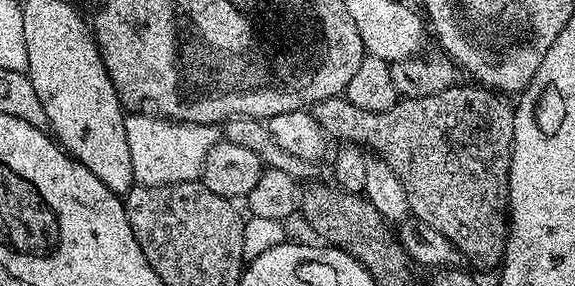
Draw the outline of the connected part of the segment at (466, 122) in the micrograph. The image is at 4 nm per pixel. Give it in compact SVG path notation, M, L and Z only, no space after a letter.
M462 82L453 88L440 90L440 94L399 99L398 103L388 110L380 110L379 112L360 110L360 106L352 106L352 102L348 102L345 95L333 96L324 102L315 104L312 115L331 141L342 140L338 142L345 142L350 146L365 146L373 155L378 156L383 163L390 166L392 172L399 178L401 185L404 186L413 219L423 220L428 226L432 226L432 230L440 230L440 234L444 234L444 238L448 238L448 242L452 242L456 246L456 250L460 250L460 254L468 261L468 264L470 260L471 266L469 265L469 267L471 269L497 269L502 263L502 256L506 253L506 238L510 235L510 221L508 219L510 214L510 151L514 149L514 110L515 105L509 95L496 92L493 88L481 87L474 82Z

